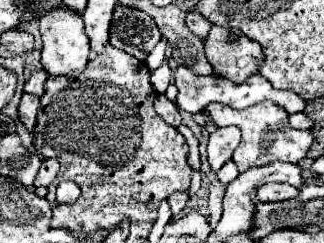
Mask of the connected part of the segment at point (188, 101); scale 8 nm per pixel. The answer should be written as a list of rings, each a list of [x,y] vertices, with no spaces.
[[[179,65],[179,67],[175,69],[175,73],[173,73],[173,79],[175,79],[175,85],[177,85],[177,89],[179,89],[179,95],[177,95],[177,101],[175,101],[175,103],[177,103],[179,109],[183,109],[183,111],[187,111],[187,113],[201,113],[201,111],[203,111],[209,103],[213,103],[213,101],[221,101],[223,105],[229,105],[229,107],[235,107],[235,109],[245,109],[245,107],[249,107],[249,105],[253,105],[253,103],[257,103],[257,101],[267,99],[267,101],[271,101],[271,103],[277,103],[279,107],[285,107],[287,113],[299,113],[299,111],[303,111],[303,107],[305,107],[305,101],[303,101],[297,93],[273,89],[271,83],[269,83],[265,77],[261,77],[261,75],[251,75],[245,83],[235,85],[233,81],[223,79],[223,77],[219,77],[219,75],[209,75],[209,77],[193,75],[191,69]]]

